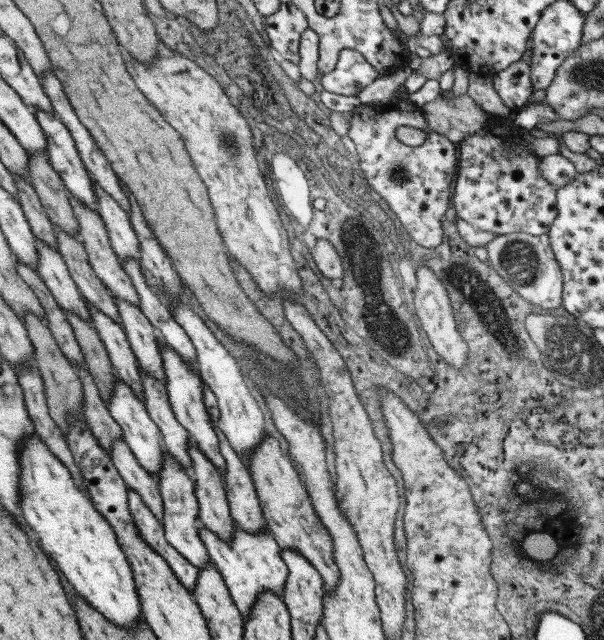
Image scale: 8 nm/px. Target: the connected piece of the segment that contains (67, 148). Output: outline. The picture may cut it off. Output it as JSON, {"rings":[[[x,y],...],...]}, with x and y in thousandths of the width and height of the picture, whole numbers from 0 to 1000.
{"rings":[[[56,170],[60,186],[76,208],[78,248],[103,278],[108,292],[126,306],[142,323],[161,331],[161,305],[154,286],[132,241],[126,222],[113,200],[101,188],[83,175]]]}

